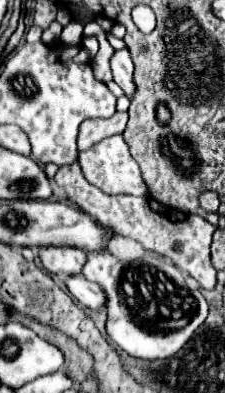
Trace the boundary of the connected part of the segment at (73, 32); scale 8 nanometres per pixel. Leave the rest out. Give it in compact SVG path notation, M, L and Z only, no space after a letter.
M71 20L61 32L61 44L63 46L77 46L77 44L81 44L81 40L83 40L83 24Z

